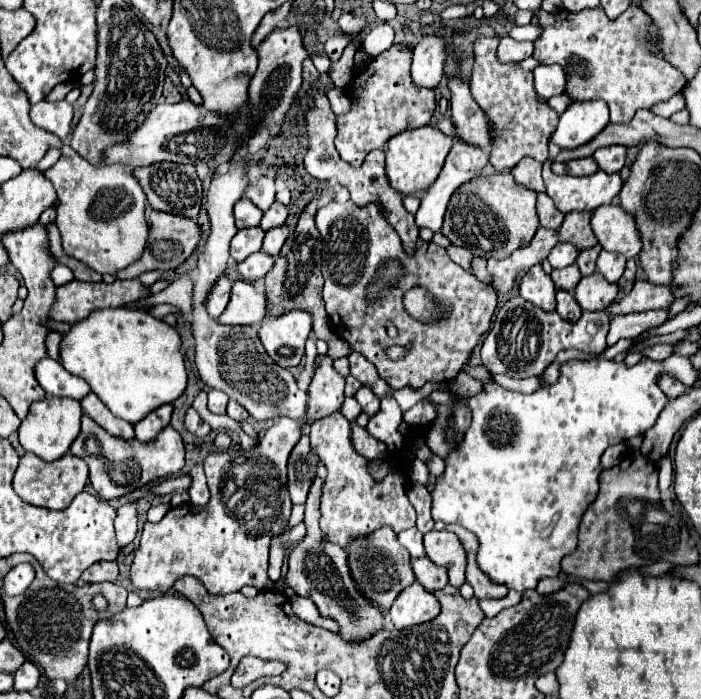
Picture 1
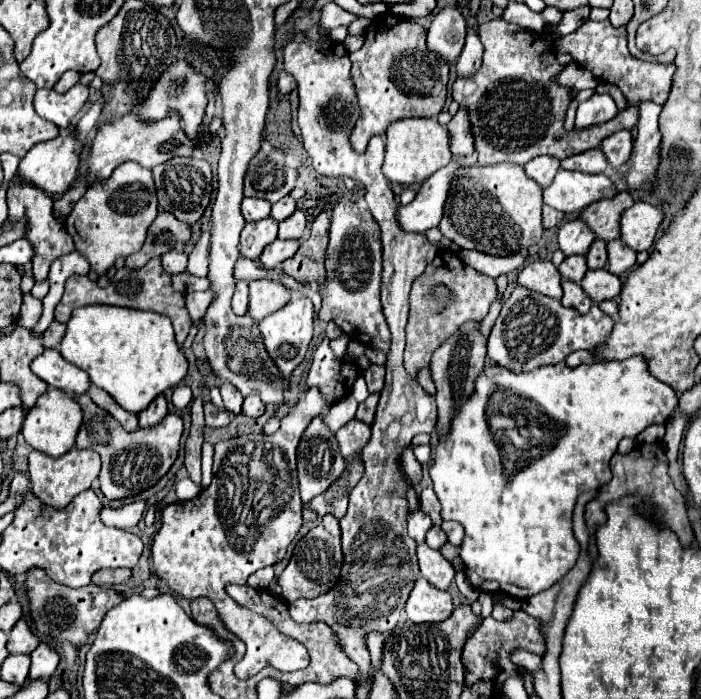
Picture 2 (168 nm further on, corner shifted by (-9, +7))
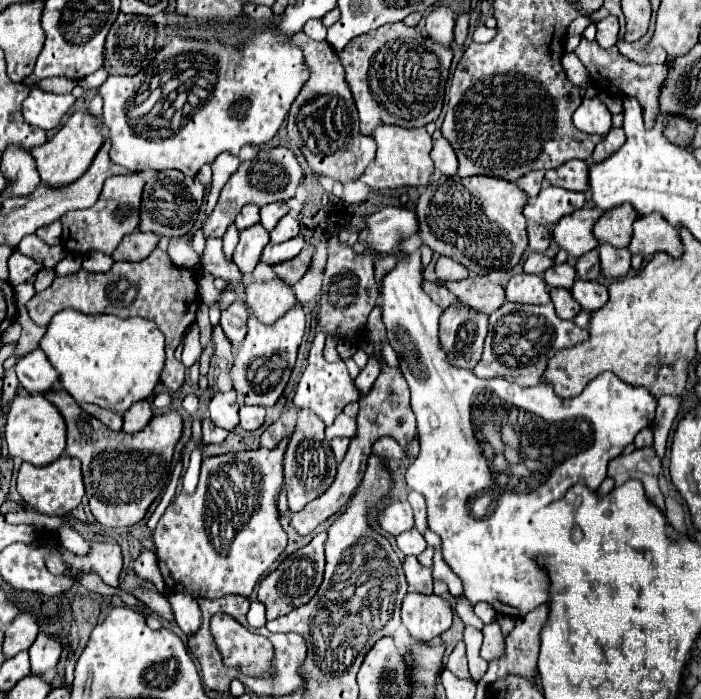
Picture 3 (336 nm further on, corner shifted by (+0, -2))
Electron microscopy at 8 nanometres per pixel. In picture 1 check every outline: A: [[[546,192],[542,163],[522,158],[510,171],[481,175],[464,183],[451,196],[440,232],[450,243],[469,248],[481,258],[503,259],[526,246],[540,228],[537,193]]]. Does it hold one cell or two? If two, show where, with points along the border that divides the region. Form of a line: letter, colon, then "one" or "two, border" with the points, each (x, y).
A: two, border (510, 171), (512, 177), (520, 185), (524, 185), (536, 193)

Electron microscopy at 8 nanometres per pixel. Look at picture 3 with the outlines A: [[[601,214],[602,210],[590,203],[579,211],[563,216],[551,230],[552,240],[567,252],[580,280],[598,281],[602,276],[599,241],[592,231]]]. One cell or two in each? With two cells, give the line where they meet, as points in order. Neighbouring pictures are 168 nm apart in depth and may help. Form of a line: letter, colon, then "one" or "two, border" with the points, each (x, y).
A: two, border (597, 249), (588, 250), (573, 261)

